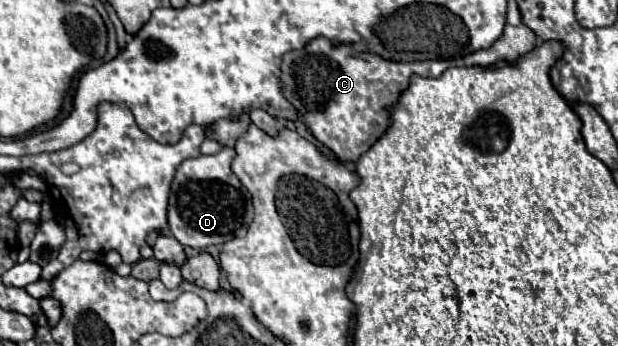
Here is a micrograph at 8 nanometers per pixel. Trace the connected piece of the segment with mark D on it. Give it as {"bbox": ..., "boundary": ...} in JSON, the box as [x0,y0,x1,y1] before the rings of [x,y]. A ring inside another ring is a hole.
{"bbox":[167,148,253,250],"boundary":[[[223,148],[217,154],[211,156],[199,156],[199,158],[191,158],[185,160],[179,168],[177,174],[173,178],[171,184],[171,192],[169,192],[169,212],[167,212],[167,224],[169,224],[169,232],[183,244],[183,246],[191,246],[197,250],[203,250],[211,244],[225,244],[227,240],[235,238],[235,236],[243,236],[253,220],[253,206],[251,206],[251,194],[247,192],[247,188],[243,188],[243,184],[239,182],[239,178],[233,174],[231,170],[231,160],[235,158],[235,150],[233,148]]]}

